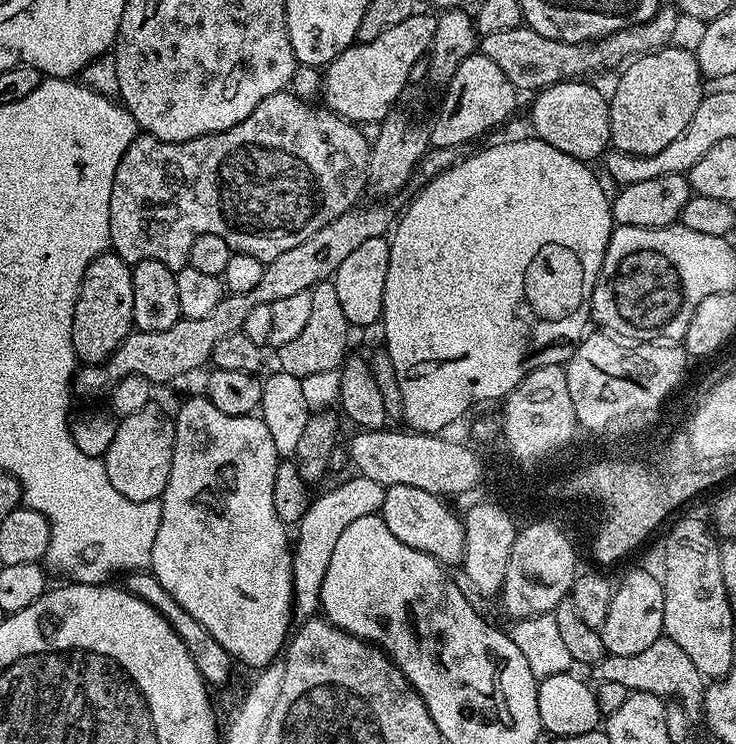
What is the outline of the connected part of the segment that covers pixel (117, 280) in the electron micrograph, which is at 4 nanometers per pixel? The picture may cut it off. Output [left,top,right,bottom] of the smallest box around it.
[72,252,134,365]

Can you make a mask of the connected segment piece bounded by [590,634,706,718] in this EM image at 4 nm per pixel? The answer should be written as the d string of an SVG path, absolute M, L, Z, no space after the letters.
M661 634L657 640L650 642L650 646L646 646L646 650L642 650L642 654L605 654L598 663L591 665L590 672L593 681L618 682L621 686L628 687L629 692L649 692L661 698L671 698L684 707L689 717L696 718L701 715L705 677L701 676L694 662L690 662L689 656L669 636Z

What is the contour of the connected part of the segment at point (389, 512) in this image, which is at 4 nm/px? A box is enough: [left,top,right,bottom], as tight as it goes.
[380,486,464,565]

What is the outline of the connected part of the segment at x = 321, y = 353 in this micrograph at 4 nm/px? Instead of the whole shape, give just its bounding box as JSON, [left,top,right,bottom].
[278,280,350,377]

